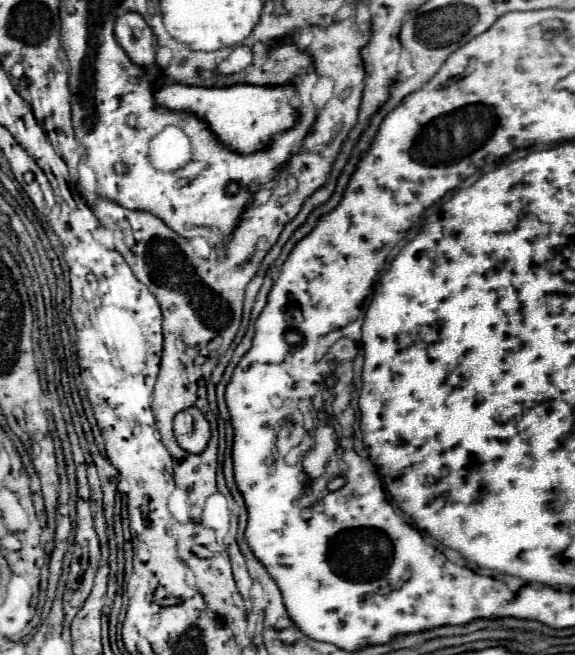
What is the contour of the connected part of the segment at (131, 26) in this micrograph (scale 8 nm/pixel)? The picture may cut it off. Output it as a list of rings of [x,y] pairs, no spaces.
[[[125,13],[117,17],[115,39],[125,49],[125,53],[133,59],[133,63],[141,67],[157,67],[155,37],[139,13]]]

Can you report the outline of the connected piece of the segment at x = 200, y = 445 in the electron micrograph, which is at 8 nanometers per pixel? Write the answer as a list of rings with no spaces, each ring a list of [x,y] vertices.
[[[197,407],[179,411],[173,419],[173,431],[175,431],[177,443],[181,447],[185,447],[185,451],[189,451],[189,453],[203,451],[207,447],[207,441],[211,435],[209,423],[203,417],[203,413],[197,411]]]

